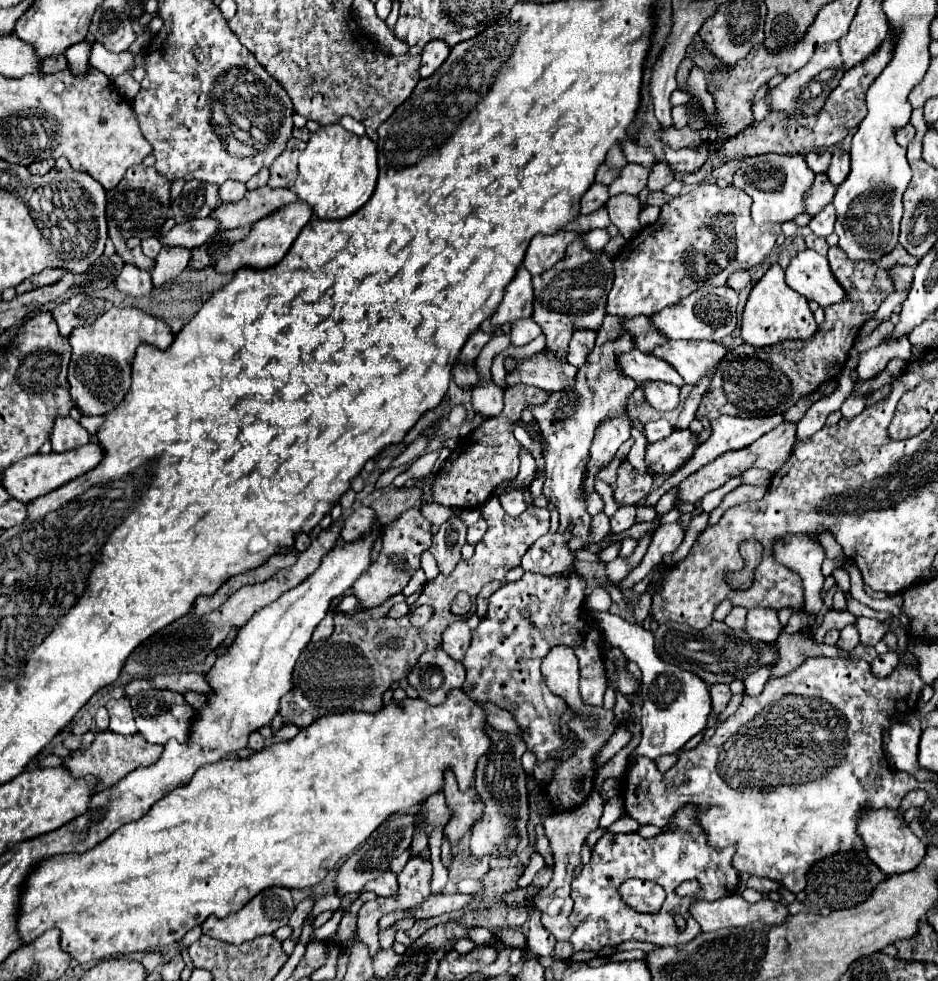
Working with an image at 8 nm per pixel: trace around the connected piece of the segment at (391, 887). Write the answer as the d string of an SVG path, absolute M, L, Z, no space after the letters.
M386 872L378 880L370 882L364 890L372 890L378 896L394 896L394 894L398 894L398 882L396 882L396 876L392 872Z

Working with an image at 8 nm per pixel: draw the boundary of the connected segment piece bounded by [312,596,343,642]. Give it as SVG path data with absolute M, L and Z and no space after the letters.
M339 596L331 601L326 618L316 626L316 630L314 630L314 634L312 634L312 640L314 640L314 642L316 642L316 640L326 640L326 638L334 632L334 615L342 599L343 597Z

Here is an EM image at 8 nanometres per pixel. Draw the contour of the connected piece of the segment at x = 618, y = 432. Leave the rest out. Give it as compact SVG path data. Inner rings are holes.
M622 412L598 426L592 448L590 448L590 462L588 462L588 472L586 472L586 482L584 482L584 494L588 496L594 486L594 474L604 468L616 450L620 448L622 442L630 438L630 416L628 412Z

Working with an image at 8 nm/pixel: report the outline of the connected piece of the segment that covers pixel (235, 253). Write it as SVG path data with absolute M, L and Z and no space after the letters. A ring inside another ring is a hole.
M298 200L298 202L294 202L294 204L288 204L288 206L280 208L280 210L276 210L276 212L270 214L268 218L262 218L260 222L256 222L256 224L252 226L250 234L248 234L244 240L236 242L236 244L230 248L230 252L214 264L216 274L234 274L234 272L240 270L240 268L254 268L254 270L272 268L274 264L278 264L278 262L286 256L286 252L290 250L292 242L294 242L296 236L300 234L300 230L308 224L310 216L312 216L312 208L310 208L306 202Z

